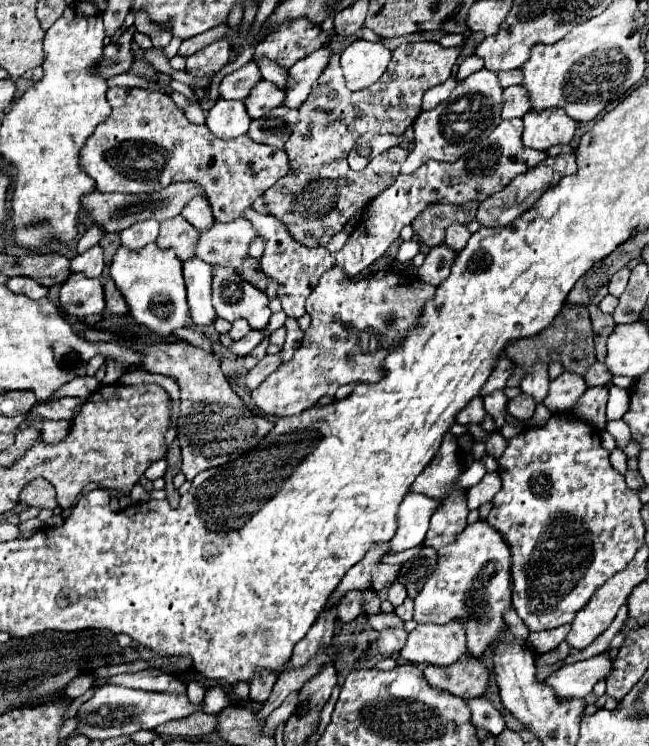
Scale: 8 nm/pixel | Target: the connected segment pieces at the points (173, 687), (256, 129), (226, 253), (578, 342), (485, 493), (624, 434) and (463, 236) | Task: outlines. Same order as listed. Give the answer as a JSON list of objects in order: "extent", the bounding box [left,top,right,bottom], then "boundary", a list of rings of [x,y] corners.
[{"extent":[107,671,185,693],"boundary":[[[139,671],[131,675],[115,675],[109,677],[107,683],[113,685],[123,685],[123,687],[133,687],[133,689],[143,689],[143,691],[159,691],[159,693],[185,693],[185,685],[161,671]]]},{"extent":[247,105,299,149],"boundary":[[[281,105],[273,111],[269,111],[265,117],[251,121],[247,135],[257,143],[265,143],[265,145],[283,149],[287,131],[291,131],[291,127],[297,123],[297,115],[299,115],[297,109],[289,109],[289,107]]]},{"extent":[197,219,257,269],"boundary":[[[247,219],[233,223],[213,223],[213,227],[199,233],[197,255],[213,267],[237,269],[249,253],[249,243],[257,237]]]},{"extent":[505,303,595,375],"boundary":[[[565,303],[561,313],[555,317],[555,321],[541,333],[525,339],[515,339],[505,347],[505,357],[513,359],[515,365],[521,365],[525,371],[535,363],[553,363],[561,361],[565,371],[583,375],[587,367],[595,361],[595,351],[593,351],[593,329],[591,329],[591,319],[587,313],[585,305],[569,305]]]},{"extent":[467,473,501,509],"boundary":[[[487,473],[473,489],[467,489],[467,507],[469,509],[479,509],[483,503],[489,503],[493,495],[501,489],[501,479],[495,473]]]},{"extent":[607,419,631,449],"boundary":[[[615,419],[615,421],[607,421],[607,431],[615,437],[617,441],[617,447],[623,449],[627,445],[627,441],[631,439],[631,433],[629,433],[629,427],[625,421],[621,419]]]},{"extent":[445,223,471,253],"boundary":[[[453,223],[449,229],[447,229],[447,237],[445,237],[445,245],[449,247],[449,249],[453,249],[455,253],[459,253],[465,245],[467,245],[467,241],[469,241],[469,237],[471,237],[471,233],[467,231],[467,227],[465,225],[459,225],[459,223]]]}]

